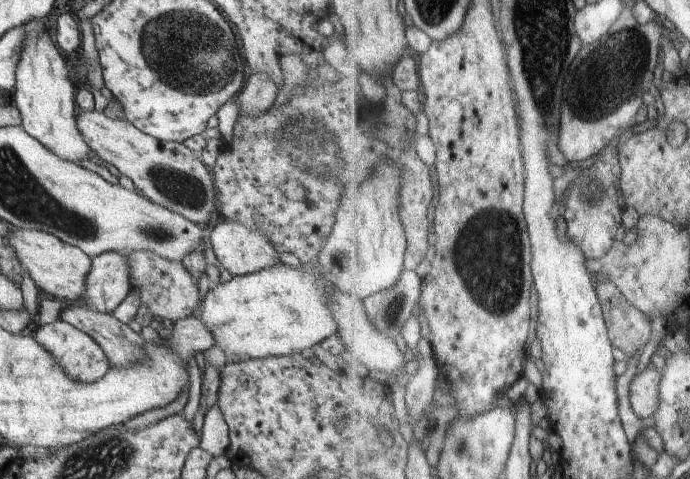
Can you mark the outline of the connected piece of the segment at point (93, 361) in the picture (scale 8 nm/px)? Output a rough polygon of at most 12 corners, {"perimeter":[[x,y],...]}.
{"perimeter":[[60,317],[34,338],[72,380],[98,382],[110,362],[98,342]]}

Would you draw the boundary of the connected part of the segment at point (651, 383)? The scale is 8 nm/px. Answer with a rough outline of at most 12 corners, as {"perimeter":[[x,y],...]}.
{"perimeter":[[650,365],[634,376],[631,402],[638,417],[660,410],[662,371]]}

